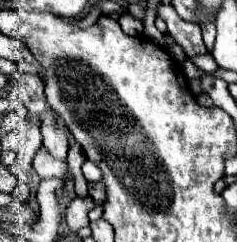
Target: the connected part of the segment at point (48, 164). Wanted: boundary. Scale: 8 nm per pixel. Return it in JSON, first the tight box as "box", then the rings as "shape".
{"box":[33,148,71,184],"shape":[[[41,148],[35,158],[33,158],[33,168],[41,178],[57,178],[63,180],[65,184],[71,180],[69,178],[69,170],[67,170],[67,162],[65,160],[57,160],[55,156],[51,156],[45,148]]]}

